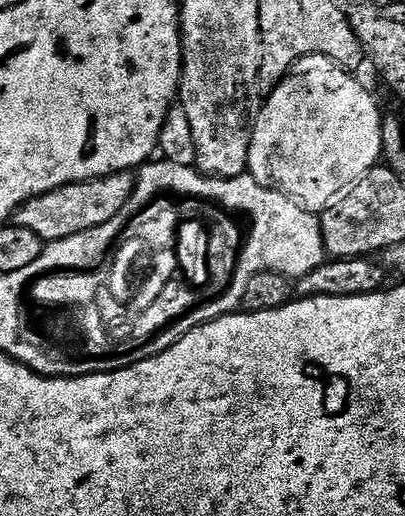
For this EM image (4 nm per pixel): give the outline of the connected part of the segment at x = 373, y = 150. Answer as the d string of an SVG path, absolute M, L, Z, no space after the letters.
M304 56L295 64L298 65L295 66L294 73L283 84L276 85L274 93L267 100L265 97L258 114L258 119L254 121L254 133L252 134L250 153L248 154L248 172L250 175L257 177L259 181L269 182L275 189L282 192L283 195L290 197L292 200L297 201L307 211L318 214L321 213L323 208L327 208L333 200L337 200L361 176L368 175L379 161L381 161L378 159L381 158L382 152L384 153L384 145L382 142L384 112L378 109L378 104L374 101L373 94L354 77L357 75L351 74L342 65L334 63L333 60L329 60L327 56Z

